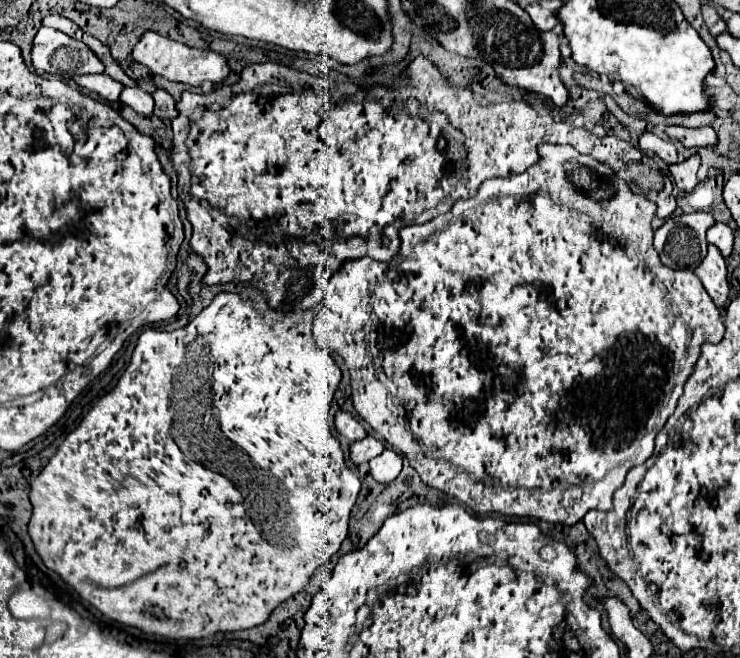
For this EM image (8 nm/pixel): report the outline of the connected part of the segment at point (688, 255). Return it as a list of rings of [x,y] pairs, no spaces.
[[[700,211],[668,217],[664,225],[654,231],[654,247],[660,261],[670,269],[694,271],[706,255],[706,229],[712,225],[712,215]]]

